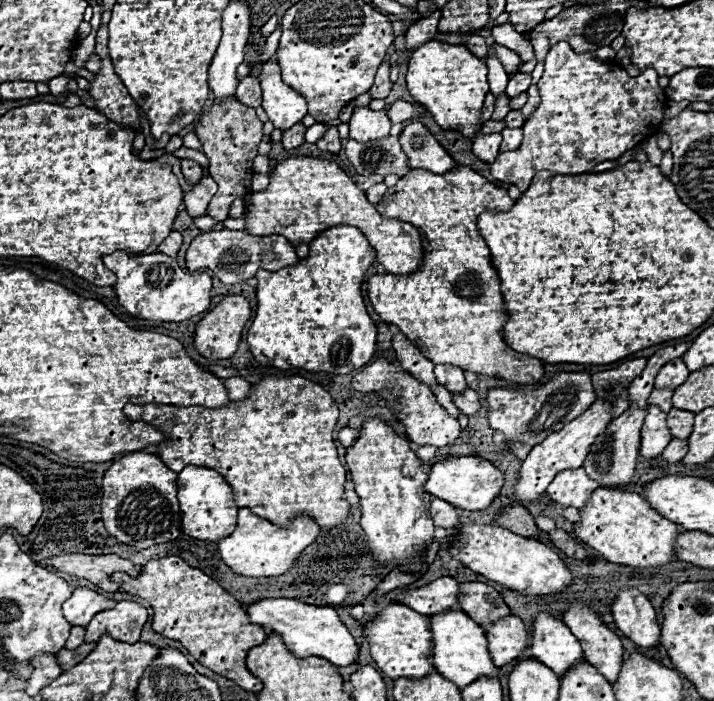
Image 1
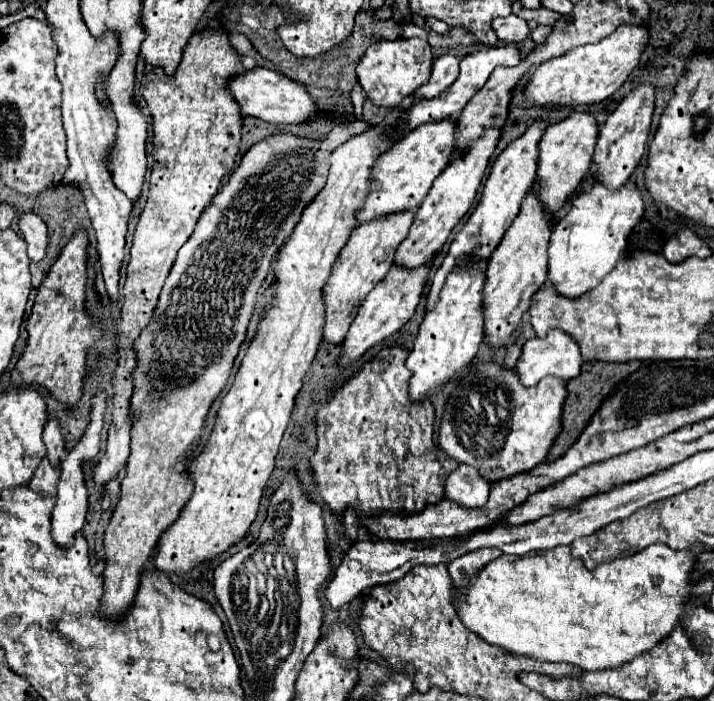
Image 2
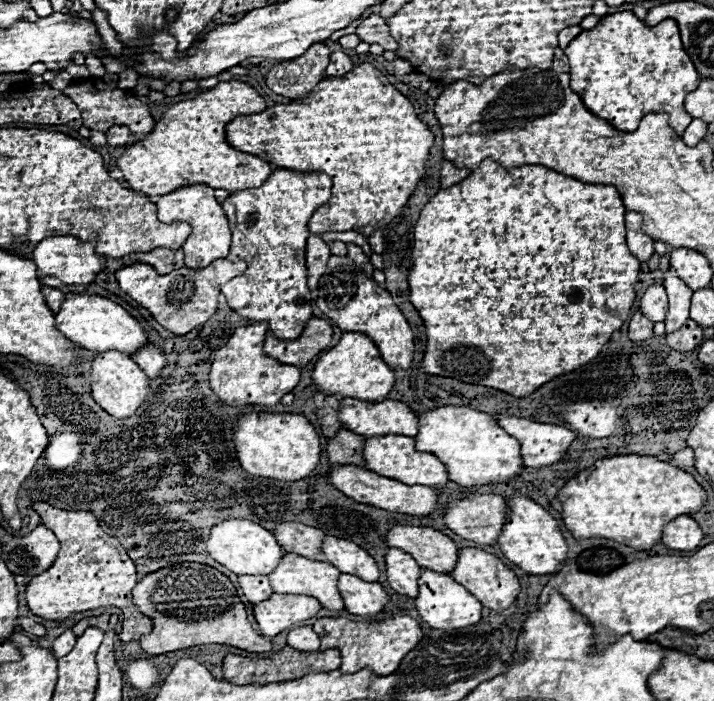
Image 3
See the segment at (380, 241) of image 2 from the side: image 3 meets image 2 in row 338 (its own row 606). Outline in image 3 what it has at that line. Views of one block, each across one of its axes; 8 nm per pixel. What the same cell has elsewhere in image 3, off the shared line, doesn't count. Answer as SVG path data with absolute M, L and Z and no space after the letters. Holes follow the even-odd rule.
M286 554L282 556L278 568L268 574L270 586L276 594L302 594L302 596L312 596L316 598L324 608L328 610L344 610L344 602L340 598L340 592L336 588L340 572L326 562L316 562L310 558L302 558L298 554Z

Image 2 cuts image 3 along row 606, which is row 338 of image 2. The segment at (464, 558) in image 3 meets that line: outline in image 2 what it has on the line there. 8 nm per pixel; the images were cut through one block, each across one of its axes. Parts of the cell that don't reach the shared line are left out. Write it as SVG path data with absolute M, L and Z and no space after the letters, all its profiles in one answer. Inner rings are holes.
M528 192L528 196L522 200L520 214L514 218L512 226L488 260L482 310L486 322L484 334L492 346L502 346L510 338L514 328L520 324L522 314L530 306L532 294L546 282L548 244L554 220L554 216L546 216L546 212L542 212L538 196L534 196L534 192Z

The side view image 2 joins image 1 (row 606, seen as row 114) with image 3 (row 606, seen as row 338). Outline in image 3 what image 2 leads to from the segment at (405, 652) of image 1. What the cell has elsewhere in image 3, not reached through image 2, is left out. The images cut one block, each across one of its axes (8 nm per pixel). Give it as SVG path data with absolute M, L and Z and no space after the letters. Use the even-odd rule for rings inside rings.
M270 596L254 604L254 618L264 636L274 638L300 620L316 616L322 606L310 596Z

